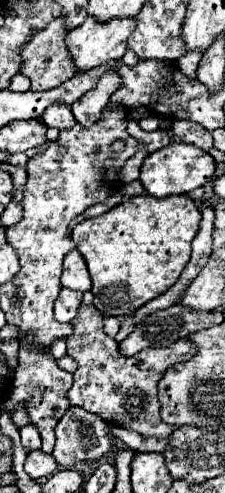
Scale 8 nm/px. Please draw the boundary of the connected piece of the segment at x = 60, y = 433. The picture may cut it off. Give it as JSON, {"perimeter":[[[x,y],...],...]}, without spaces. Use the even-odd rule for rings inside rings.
{"perimeter":[[[80,406],[68,408],[56,426],[56,446],[52,452],[54,460],[62,468],[74,468],[78,462],[104,458],[108,452],[118,448],[116,438],[108,434],[108,426],[110,424],[106,424],[106,420],[102,420],[98,414],[90,414],[88,410],[84,410]]]}

